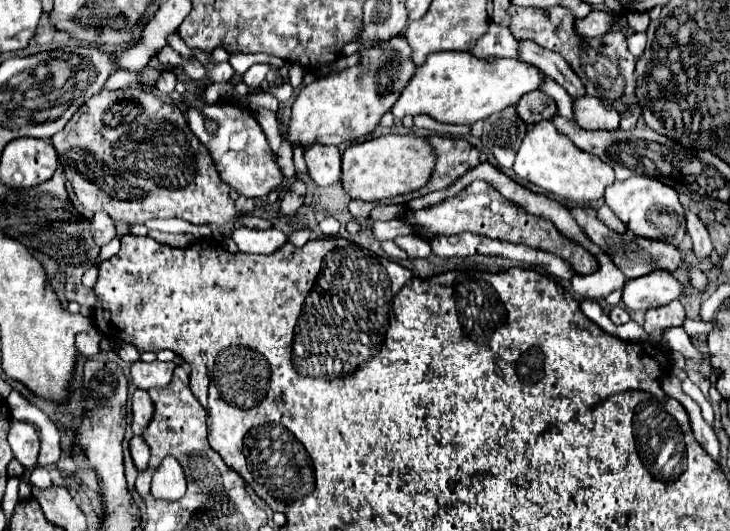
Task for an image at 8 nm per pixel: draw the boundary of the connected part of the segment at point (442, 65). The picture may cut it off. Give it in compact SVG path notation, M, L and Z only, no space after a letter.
M444 51L430 53L426 63L416 69L412 81L394 103L394 117L428 113L436 121L454 125L474 125L480 119L500 113L502 109L516 105L524 93L536 91L544 83L544 73L534 65L518 59L492 59L482 61L470 51Z

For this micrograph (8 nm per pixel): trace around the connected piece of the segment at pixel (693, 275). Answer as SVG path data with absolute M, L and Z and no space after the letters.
M690 267L688 273L690 273L690 281L692 281L692 285L694 285L694 291L696 291L696 293L702 293L704 287L708 285L706 275L704 275L700 269L696 269L696 267Z

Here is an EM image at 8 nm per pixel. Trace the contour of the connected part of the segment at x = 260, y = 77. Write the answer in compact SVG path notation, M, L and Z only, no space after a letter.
M252 65L252 67L244 73L244 79L242 79L242 81L248 85L250 91L256 91L256 89L262 85L262 81L264 81L264 77L266 77L268 71L270 71L268 65Z

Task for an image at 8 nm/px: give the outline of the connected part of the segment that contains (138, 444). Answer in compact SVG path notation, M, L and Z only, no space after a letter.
M132 437L130 439L130 455L134 459L134 465L138 471L142 471L144 467L148 467L148 461L150 461L150 451L148 451L148 445L142 437Z

